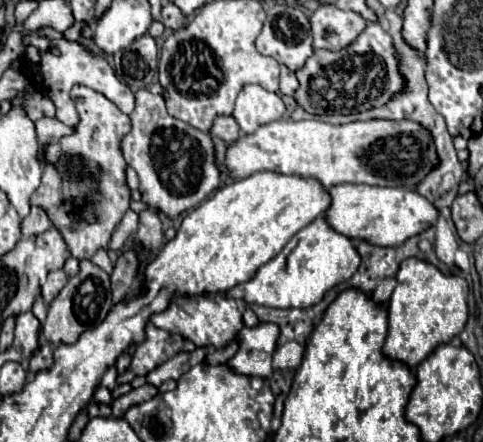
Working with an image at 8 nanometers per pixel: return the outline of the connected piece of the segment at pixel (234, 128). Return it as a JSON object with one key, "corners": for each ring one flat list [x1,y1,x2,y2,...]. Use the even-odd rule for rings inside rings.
{"corners":[[218,117,210,129,210,135,220,137,222,141,226,141,230,145,240,139,240,129,232,117]]}

